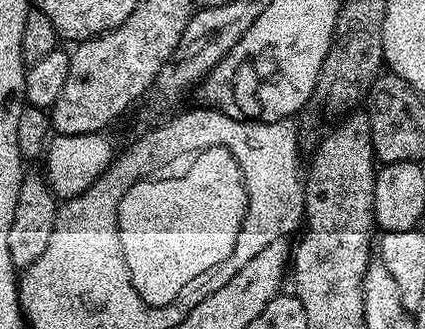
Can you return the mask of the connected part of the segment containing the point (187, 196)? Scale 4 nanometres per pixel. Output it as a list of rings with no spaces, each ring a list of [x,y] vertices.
[[[209,146],[200,152],[194,170],[184,180],[144,184],[128,190],[117,212],[118,235],[137,295],[150,306],[173,305],[190,282],[216,270],[235,250],[236,236],[247,212],[247,190],[239,162],[226,148]]]

